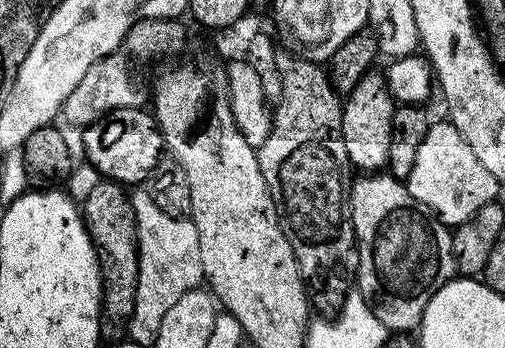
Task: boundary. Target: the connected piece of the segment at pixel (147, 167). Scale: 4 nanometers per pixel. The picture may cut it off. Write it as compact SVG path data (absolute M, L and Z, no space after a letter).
M145 107L116 108L101 120L81 129L85 159L107 180L117 180L127 186L149 181L158 159L164 153L162 131L158 122Z

